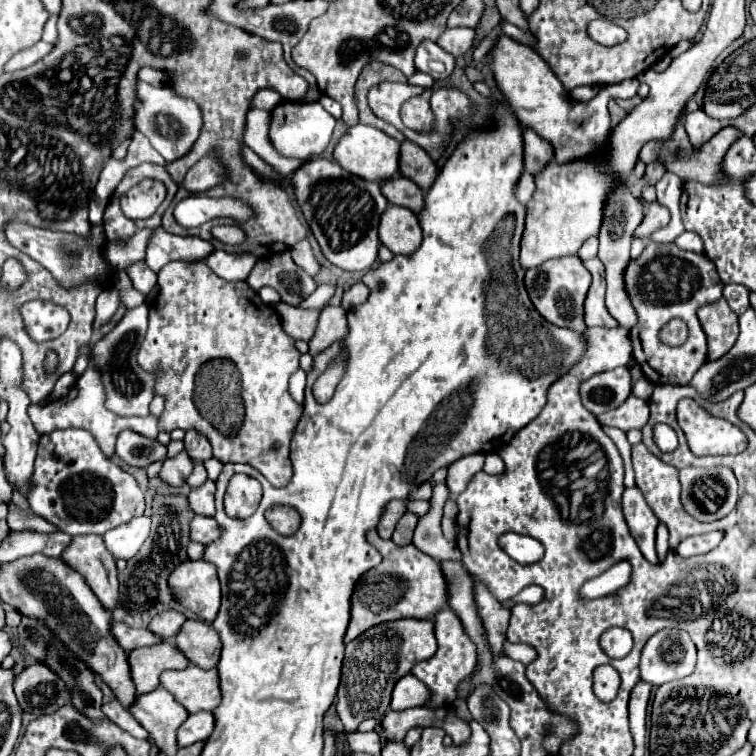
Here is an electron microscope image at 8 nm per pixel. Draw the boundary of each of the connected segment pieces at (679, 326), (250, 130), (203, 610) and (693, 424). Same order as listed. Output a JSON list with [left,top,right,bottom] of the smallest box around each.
[[659,321,687,346],[245,109,301,175],[169,561,221,623],[677,398,747,455]]

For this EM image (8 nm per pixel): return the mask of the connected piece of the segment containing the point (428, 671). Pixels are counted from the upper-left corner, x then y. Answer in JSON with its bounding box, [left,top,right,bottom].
[411,609,477,709]

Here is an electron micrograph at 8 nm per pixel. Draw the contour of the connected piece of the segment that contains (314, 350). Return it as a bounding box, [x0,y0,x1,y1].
[309,307,347,357]

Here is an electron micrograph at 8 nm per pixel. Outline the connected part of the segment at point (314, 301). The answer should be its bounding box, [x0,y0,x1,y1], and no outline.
[299,284,336,309]

